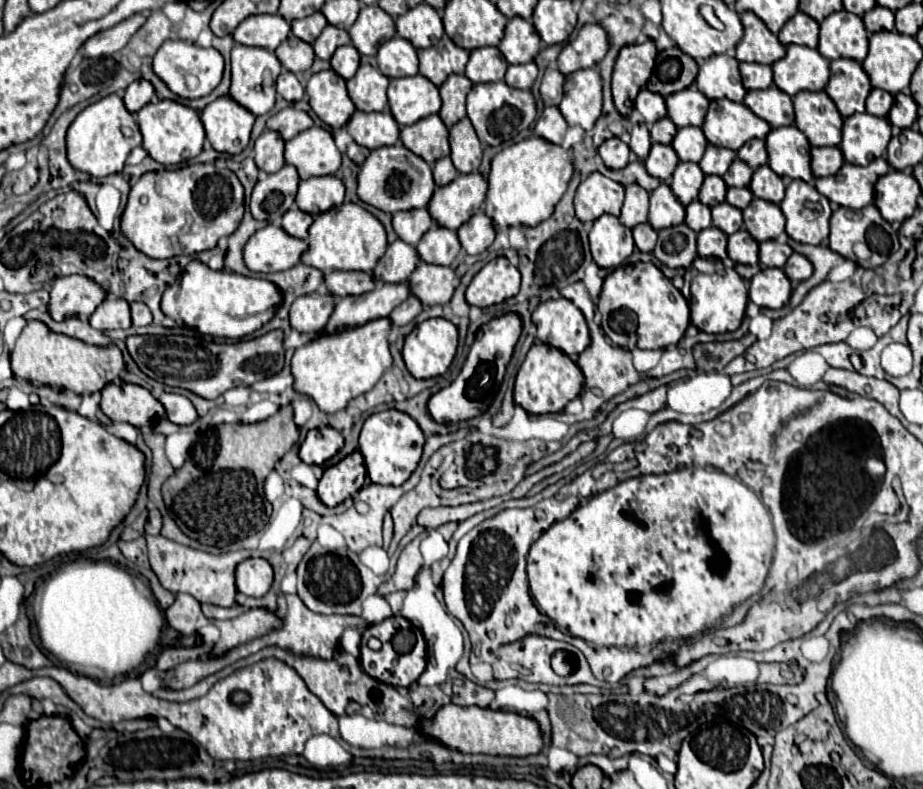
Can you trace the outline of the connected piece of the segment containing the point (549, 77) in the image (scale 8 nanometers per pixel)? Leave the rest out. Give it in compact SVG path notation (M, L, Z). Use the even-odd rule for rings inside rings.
M551 64L545 70L545 76L541 80L541 98L545 104L559 106L559 102L563 98L563 82L565 82L565 76L557 70L555 64Z

